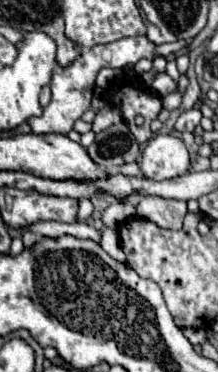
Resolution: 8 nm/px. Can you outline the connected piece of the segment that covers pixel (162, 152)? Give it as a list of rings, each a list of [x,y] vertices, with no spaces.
[[[158,133],[148,141],[140,167],[146,179],[164,181],[190,171],[190,155],[182,139]]]

